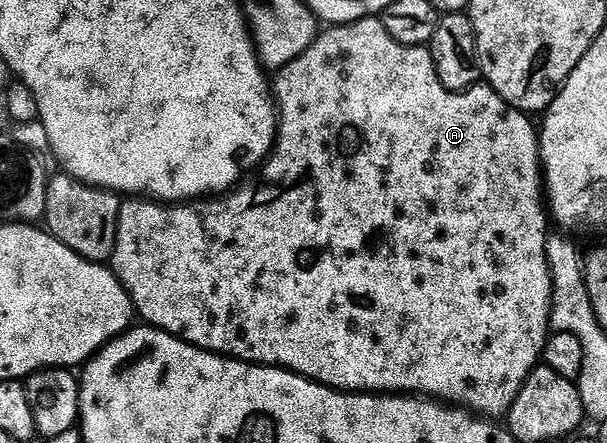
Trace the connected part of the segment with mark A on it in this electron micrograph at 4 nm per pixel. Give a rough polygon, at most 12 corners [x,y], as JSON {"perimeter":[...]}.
{"perimeter":[[380,17],[276,71],[253,190],[125,200],[142,323],[505,416],[539,130]]}

